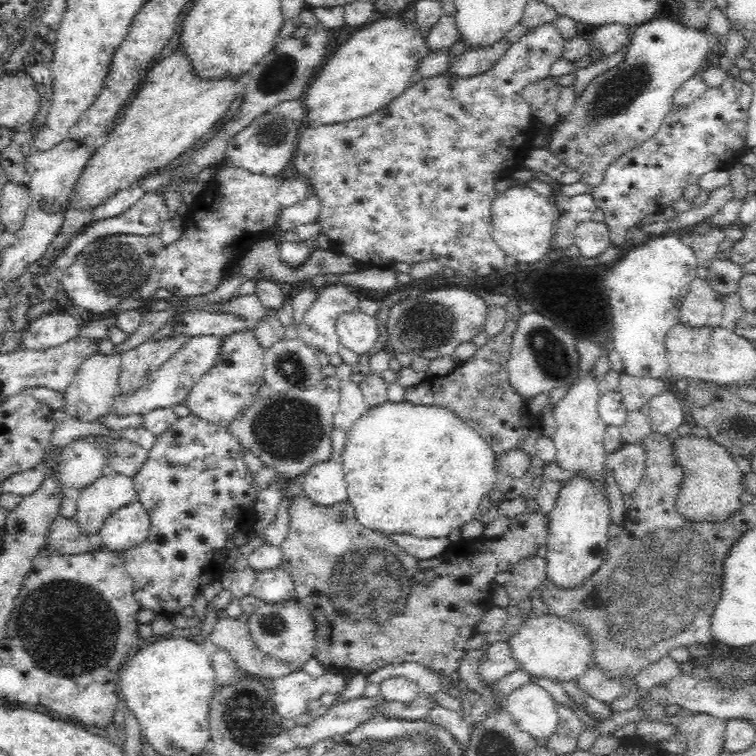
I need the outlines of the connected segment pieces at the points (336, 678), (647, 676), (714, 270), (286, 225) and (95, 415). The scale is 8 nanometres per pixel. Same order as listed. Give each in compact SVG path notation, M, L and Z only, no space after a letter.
M337 670L318 678L299 671L269 684L269 700L281 718L296 719L308 710L308 703L313 699L320 699L324 694L338 697L348 690L350 684L351 680Z
M666 656L644 668L637 676L637 690L642 692L642 698L647 699L654 688L664 687L682 675L682 668L672 657Z
M715 258L707 266L708 275L706 282L722 297L739 294L740 280L744 278L745 270L742 265L732 262L730 259Z
M313 190L306 199L283 208L280 220L278 220L278 230L290 231L302 224L317 222L320 212L322 212L322 198Z
M119 355L92 356L86 360L80 370L74 376L74 380L68 385L66 390L66 399L68 399L68 410L66 413L75 416L82 422L98 422L104 416L108 416L114 411L114 402L116 402L118 390L118 377L121 358Z

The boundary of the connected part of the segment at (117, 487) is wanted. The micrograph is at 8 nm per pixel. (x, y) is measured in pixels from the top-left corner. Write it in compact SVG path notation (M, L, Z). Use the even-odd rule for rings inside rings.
M109 470L84 486L76 500L76 521L90 534L98 534L102 523L115 510L139 498L133 477Z

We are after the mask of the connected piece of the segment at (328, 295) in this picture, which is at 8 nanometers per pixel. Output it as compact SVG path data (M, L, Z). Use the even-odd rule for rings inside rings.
M338 282L326 284L300 322L294 324L295 335L315 351L322 350L329 356L338 353L341 343L336 330L337 318L358 307L359 300L357 289Z

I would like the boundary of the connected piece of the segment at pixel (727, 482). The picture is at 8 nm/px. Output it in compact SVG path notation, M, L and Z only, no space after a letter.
M689 434L684 437L675 436L674 447L686 477L682 492L678 494L676 506L686 518L694 522L726 522L742 510L740 478L743 473L725 446L710 438Z

